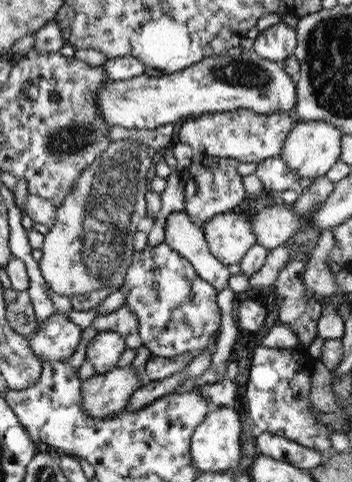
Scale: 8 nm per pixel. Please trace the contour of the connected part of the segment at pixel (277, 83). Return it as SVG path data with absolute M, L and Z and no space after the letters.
M242 51L241 55L204 58L193 66L171 74L150 76L145 73L125 80L103 83L95 95L95 105L110 126L128 129L154 129L175 123L188 115L222 113L252 109L260 115L293 112L297 85L282 64Z

